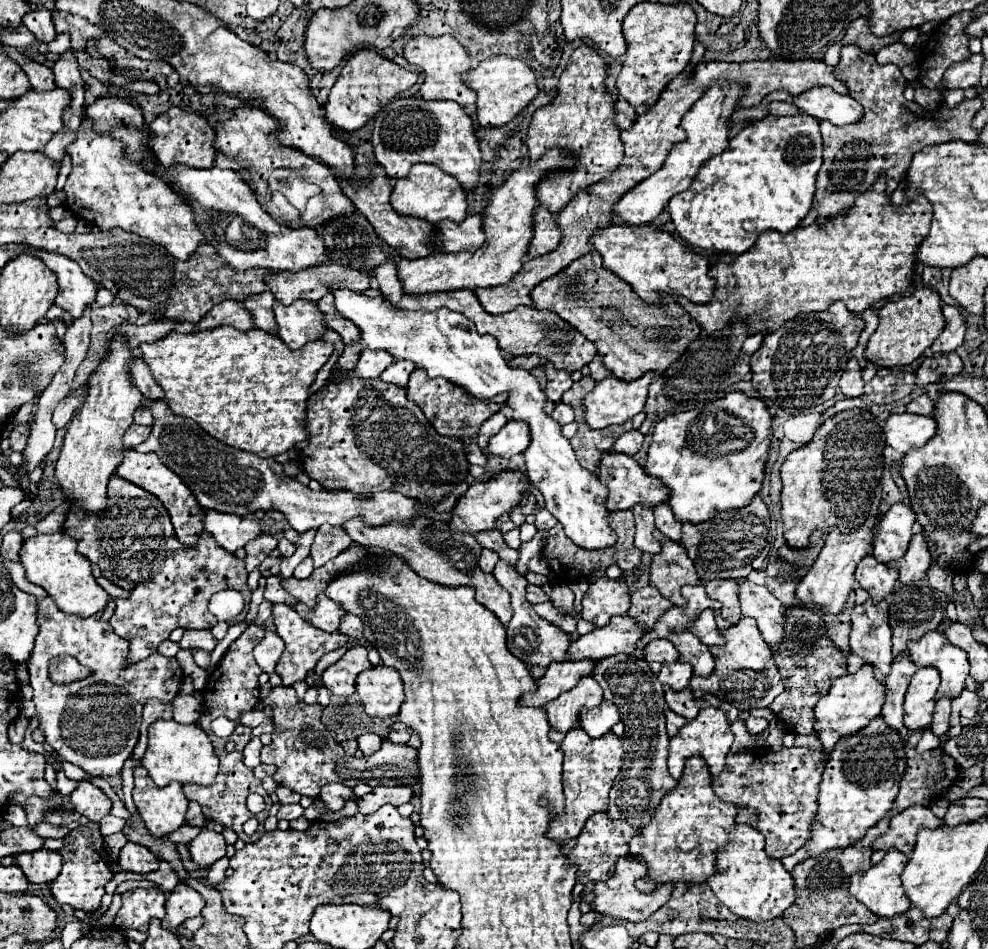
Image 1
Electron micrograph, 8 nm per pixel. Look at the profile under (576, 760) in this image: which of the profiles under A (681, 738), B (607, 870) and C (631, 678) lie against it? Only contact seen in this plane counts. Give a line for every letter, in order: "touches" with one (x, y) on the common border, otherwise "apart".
A: apart
B: touches (589, 818)
C: touches (623, 749)

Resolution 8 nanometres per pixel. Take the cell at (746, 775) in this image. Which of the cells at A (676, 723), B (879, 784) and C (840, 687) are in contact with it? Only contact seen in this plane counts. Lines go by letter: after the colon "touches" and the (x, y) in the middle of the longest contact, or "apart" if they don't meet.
A: apart
B: touches (814, 817)
C: touches (823, 756)

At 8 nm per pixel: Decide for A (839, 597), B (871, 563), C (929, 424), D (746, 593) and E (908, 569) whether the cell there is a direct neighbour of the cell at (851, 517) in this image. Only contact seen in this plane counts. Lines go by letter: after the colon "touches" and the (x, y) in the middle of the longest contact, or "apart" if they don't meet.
A: touches (844, 533)
B: apart
C: touches (883, 434)
D: apart
E: apart

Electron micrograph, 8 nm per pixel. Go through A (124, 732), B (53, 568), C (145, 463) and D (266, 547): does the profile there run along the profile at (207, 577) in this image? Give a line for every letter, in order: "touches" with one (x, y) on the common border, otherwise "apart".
A: touches (129, 646)
B: touches (76, 547)
C: touches (164, 508)
D: touches (245, 566)

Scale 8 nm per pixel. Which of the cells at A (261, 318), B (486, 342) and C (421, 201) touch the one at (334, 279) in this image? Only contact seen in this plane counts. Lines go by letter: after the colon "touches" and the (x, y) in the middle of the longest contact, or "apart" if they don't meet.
A: touches (272, 294)
B: touches (345, 287)
C: apart

